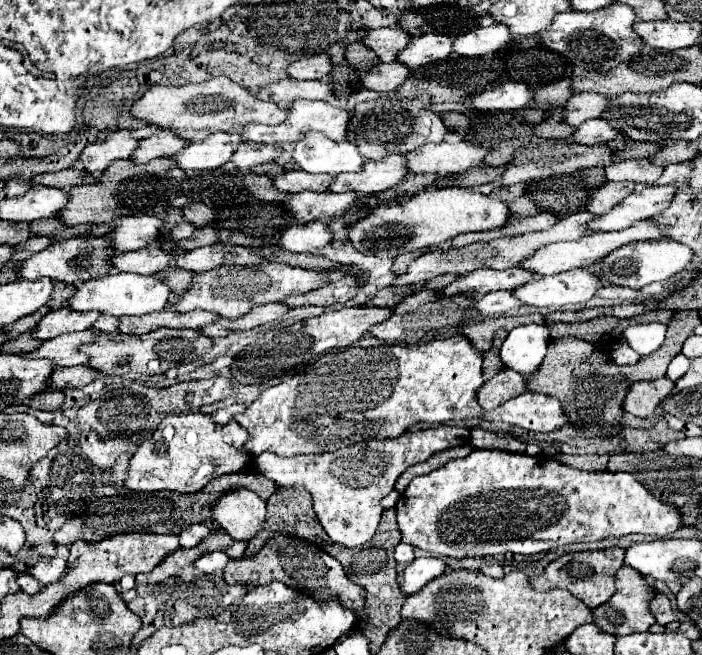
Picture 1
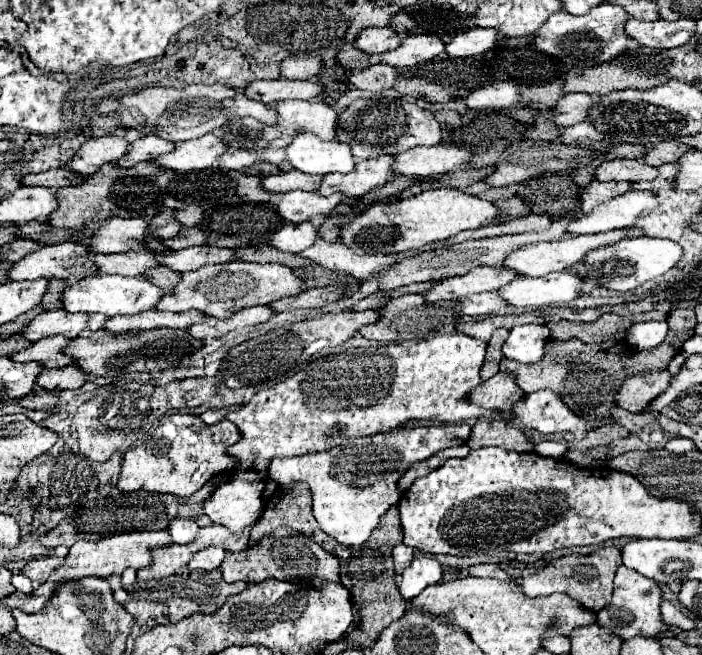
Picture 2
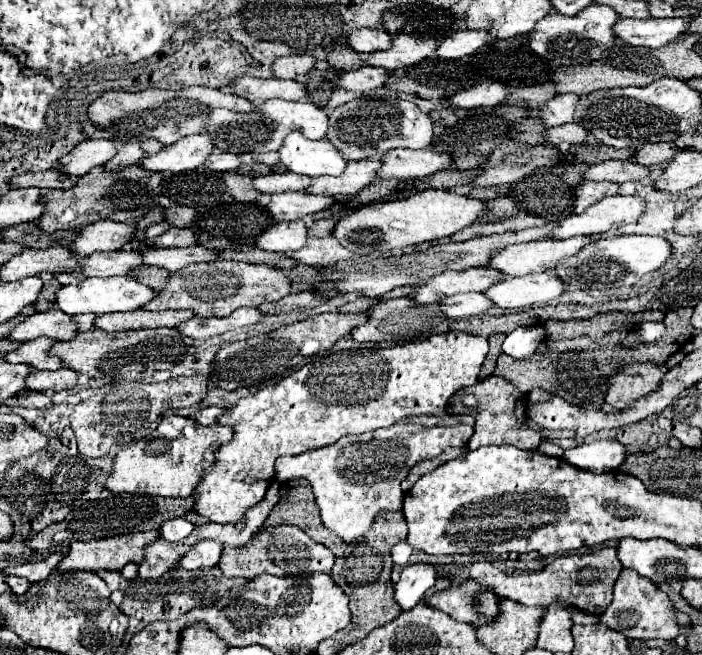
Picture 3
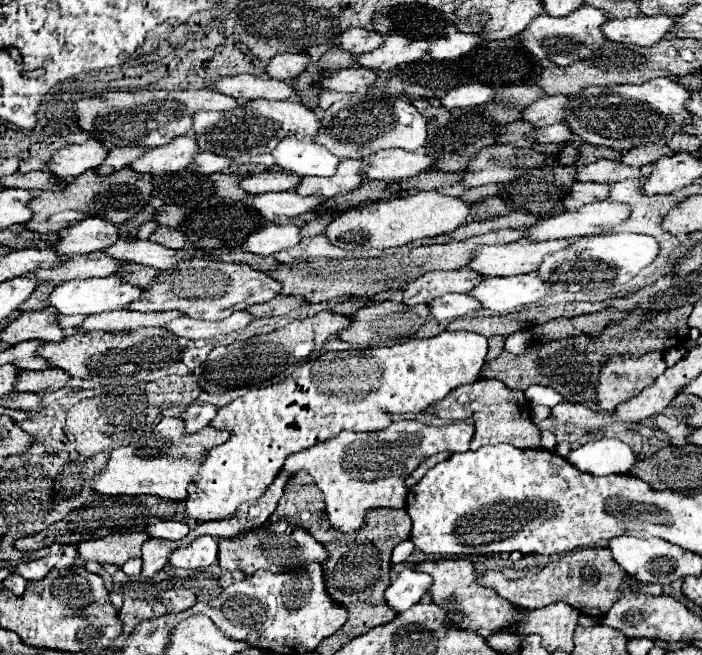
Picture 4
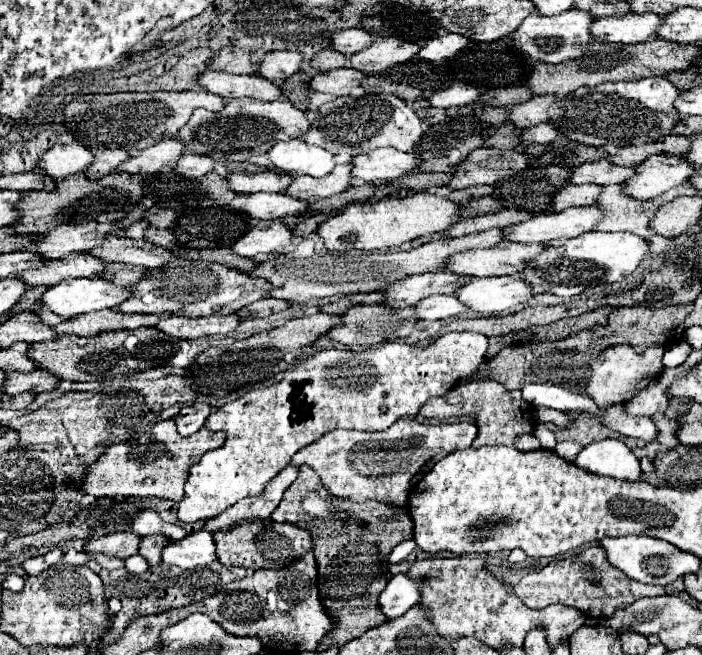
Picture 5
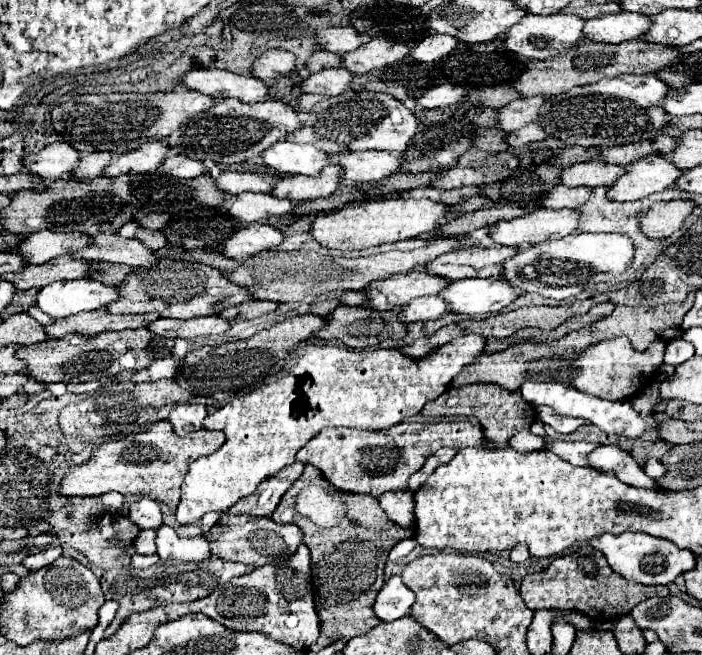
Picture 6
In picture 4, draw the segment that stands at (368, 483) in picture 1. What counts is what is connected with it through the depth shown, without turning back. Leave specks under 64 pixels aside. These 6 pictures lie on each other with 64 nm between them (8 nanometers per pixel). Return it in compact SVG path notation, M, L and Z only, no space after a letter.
M400 420L386 430L340 432L324 444L288 456L282 470L290 476L306 470L324 494L330 526L342 534L354 534L364 528L370 510L406 506L408 488L404 486L404 480L422 460L438 452L466 452L472 436L474 426L468 422L428 426L416 420Z

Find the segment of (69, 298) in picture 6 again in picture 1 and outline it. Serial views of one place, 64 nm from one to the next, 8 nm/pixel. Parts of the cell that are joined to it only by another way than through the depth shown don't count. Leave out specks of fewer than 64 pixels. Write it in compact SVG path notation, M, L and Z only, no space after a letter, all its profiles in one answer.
M108 274L98 280L88 280L78 286L76 294L70 298L70 308L78 312L100 312L112 316L138 316L148 312L166 310L170 304L170 288L156 276L140 276L140 274Z

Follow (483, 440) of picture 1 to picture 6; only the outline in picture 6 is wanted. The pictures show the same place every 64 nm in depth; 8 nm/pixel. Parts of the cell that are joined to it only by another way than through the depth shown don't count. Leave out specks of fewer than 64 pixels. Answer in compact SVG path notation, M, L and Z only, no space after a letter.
M468 384L460 388L448 388L444 394L440 394L440 398L430 400L422 408L422 416L474 416L484 428L486 440L492 440L496 448L506 446L514 434L528 430L536 420L534 408L522 398L520 390L510 392L500 388L498 384Z

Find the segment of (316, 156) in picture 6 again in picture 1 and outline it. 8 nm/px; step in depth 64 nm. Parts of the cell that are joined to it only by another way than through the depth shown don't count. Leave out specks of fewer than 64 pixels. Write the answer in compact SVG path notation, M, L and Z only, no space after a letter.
M310 132L304 140L292 146L292 156L296 164L310 174L340 174L340 172L360 172L366 158L352 142L328 140L320 132Z

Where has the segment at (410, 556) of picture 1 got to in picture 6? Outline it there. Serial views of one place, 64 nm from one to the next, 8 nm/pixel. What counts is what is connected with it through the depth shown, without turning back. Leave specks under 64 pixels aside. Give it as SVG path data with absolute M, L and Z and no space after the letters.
M406 538L406 540L398 542L398 544L390 550L390 556L388 556L390 562L396 562L396 560L408 556L408 554L414 550L414 546L416 546L416 540L414 540L414 538Z

